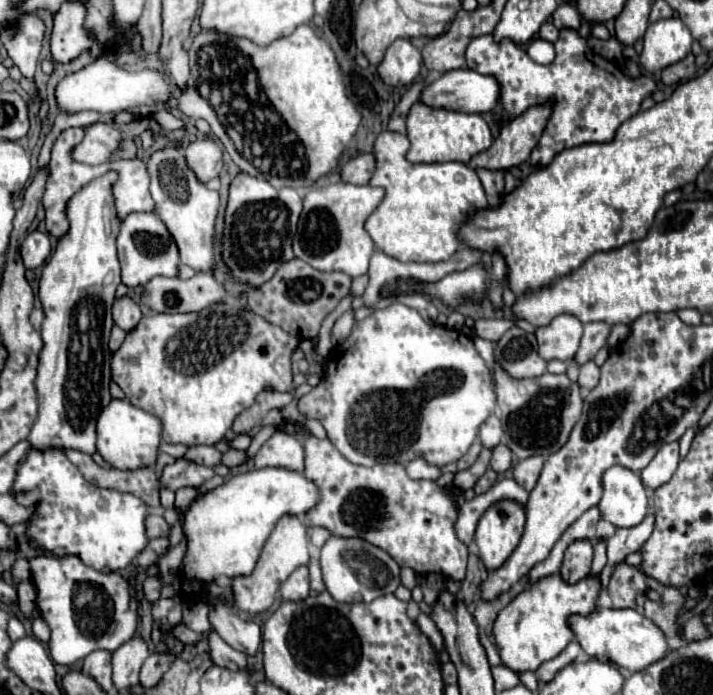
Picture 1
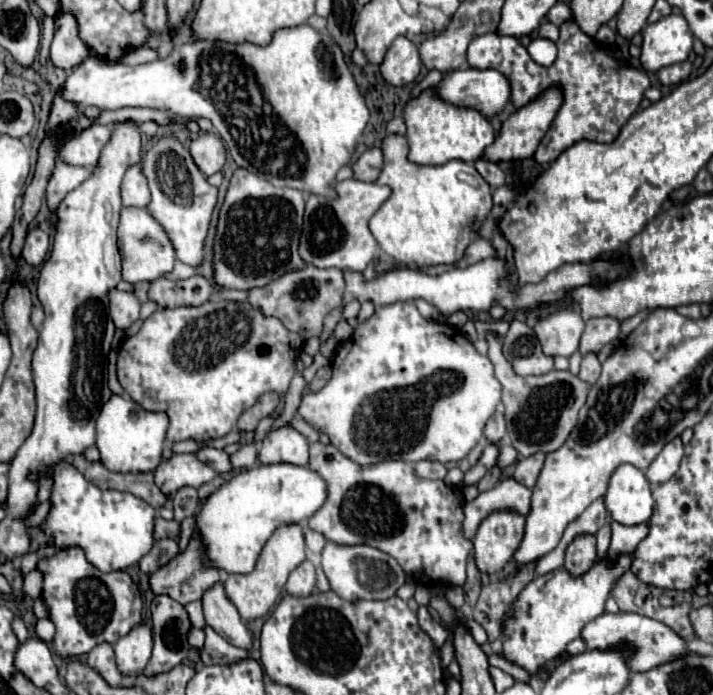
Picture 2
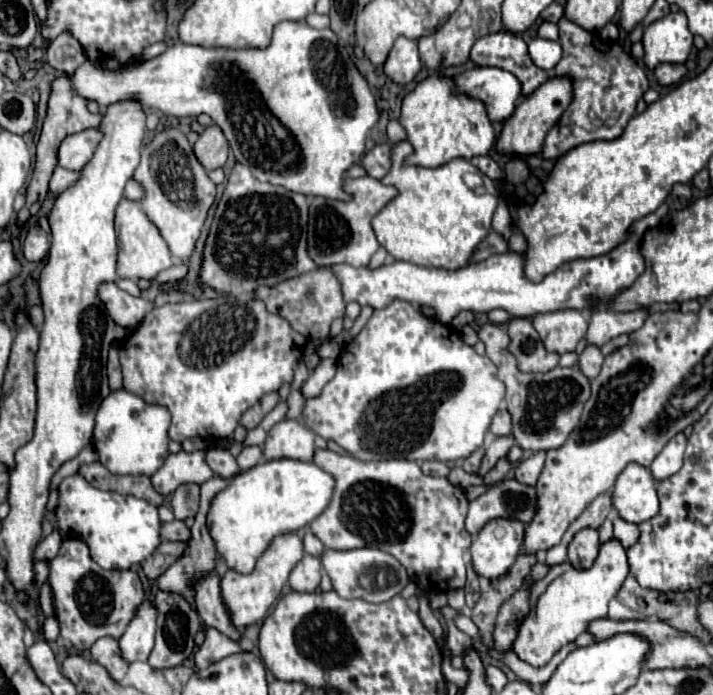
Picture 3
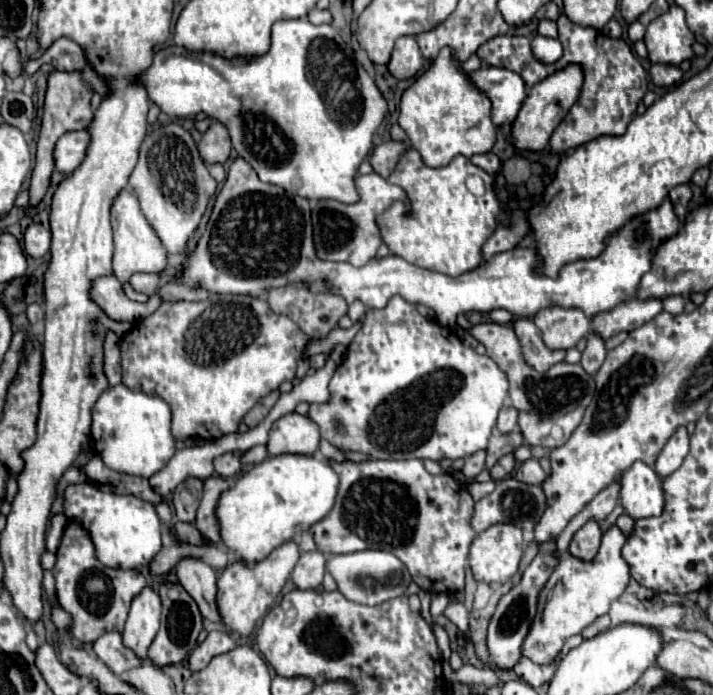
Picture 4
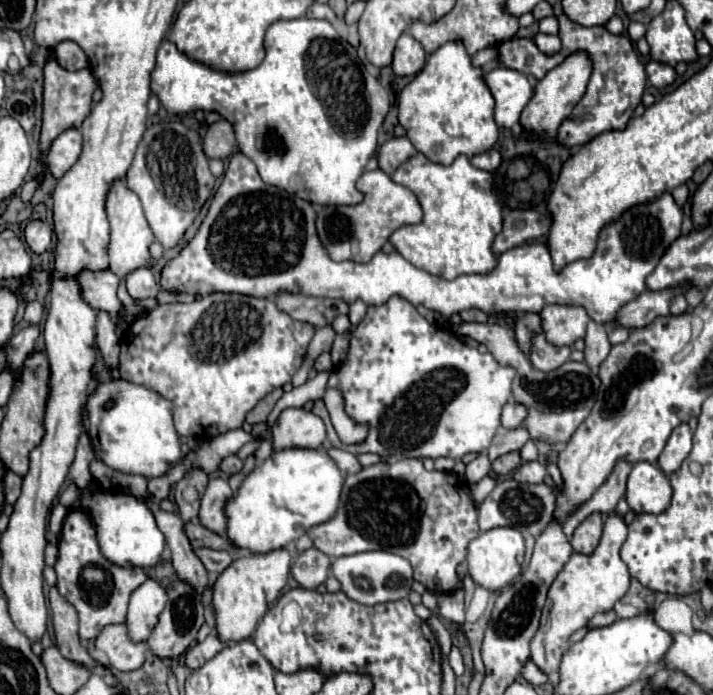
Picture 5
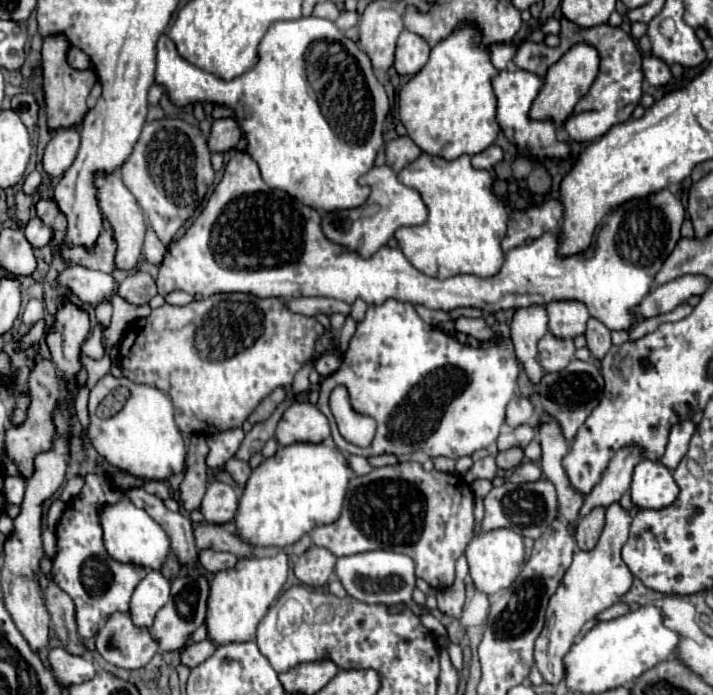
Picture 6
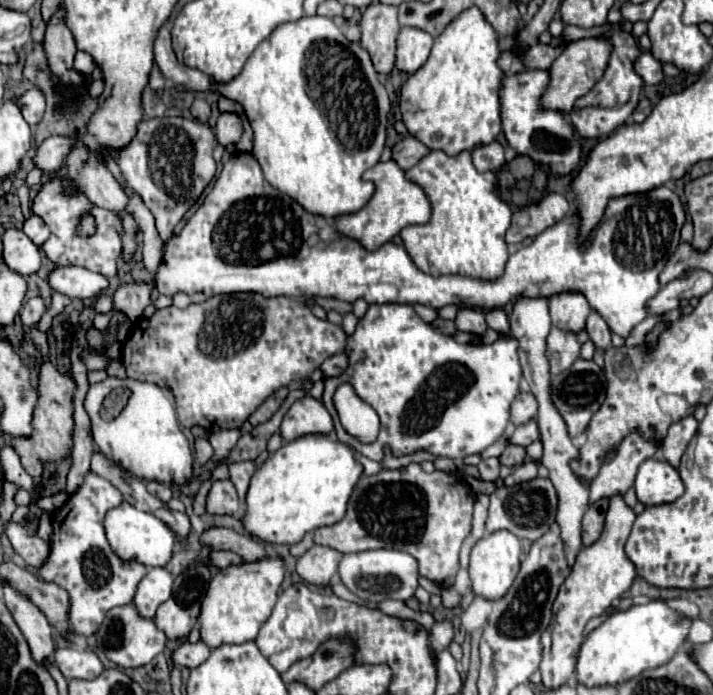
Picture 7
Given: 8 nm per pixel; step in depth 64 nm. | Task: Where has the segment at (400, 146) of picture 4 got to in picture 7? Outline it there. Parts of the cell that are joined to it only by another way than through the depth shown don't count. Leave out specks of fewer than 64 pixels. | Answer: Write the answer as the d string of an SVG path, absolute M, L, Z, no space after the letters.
M406 136L404 140L400 140L400 142L394 146L392 158L400 164L402 170L410 170L410 168L416 166L426 154L430 154L430 148L426 148L420 140L416 140L416 138L412 138L412 136Z

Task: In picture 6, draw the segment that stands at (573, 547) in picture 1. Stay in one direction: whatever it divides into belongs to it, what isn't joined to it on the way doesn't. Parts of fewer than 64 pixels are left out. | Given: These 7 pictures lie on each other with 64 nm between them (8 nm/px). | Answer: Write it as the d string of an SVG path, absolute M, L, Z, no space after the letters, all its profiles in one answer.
M594 508L590 514L582 516L576 524L576 544L582 550L592 550L604 528L604 512L606 508Z

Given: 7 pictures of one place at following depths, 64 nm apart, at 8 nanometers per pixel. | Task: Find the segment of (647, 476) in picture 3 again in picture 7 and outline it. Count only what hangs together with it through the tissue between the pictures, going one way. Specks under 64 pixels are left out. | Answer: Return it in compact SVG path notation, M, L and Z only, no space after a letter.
M648 458L640 464L634 488L638 500L646 506L674 502L684 494L678 470L670 462L658 458Z

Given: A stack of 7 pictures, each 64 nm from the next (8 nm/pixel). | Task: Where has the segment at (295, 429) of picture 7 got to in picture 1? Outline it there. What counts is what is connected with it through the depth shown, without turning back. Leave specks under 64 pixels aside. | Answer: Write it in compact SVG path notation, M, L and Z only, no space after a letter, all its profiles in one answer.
M274 432L254 456L254 468L278 466L288 470L304 470L304 444L288 432Z

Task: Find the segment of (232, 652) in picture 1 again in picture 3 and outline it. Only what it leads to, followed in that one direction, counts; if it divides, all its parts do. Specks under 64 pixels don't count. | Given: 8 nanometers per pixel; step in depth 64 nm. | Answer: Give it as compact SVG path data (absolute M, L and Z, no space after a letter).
M206 628L206 640L194 654L194 664L198 670L202 670L202 668L208 668L212 662L222 660L236 652L242 652L238 642L230 640L226 634L218 632L216 628Z

